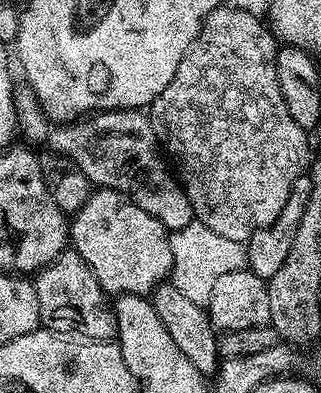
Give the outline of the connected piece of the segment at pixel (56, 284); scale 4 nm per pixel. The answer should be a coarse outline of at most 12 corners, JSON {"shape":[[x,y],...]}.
{"shape":[[73,249],[33,279],[46,330],[118,336],[112,300]]}

